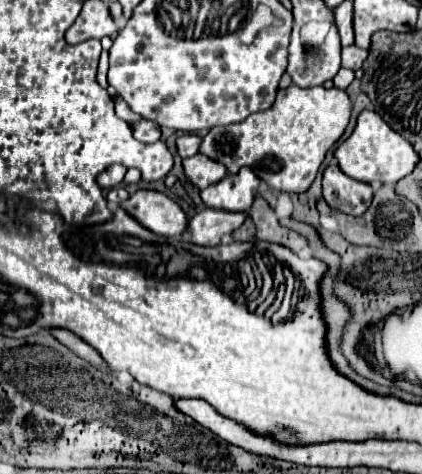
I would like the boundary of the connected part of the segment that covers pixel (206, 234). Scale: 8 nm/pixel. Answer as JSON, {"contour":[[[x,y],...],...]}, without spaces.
{"contour":[[[203,209],[189,221],[191,241],[213,247],[219,245],[221,239],[233,233],[237,227],[243,225],[247,213],[223,213],[223,209]]]}

